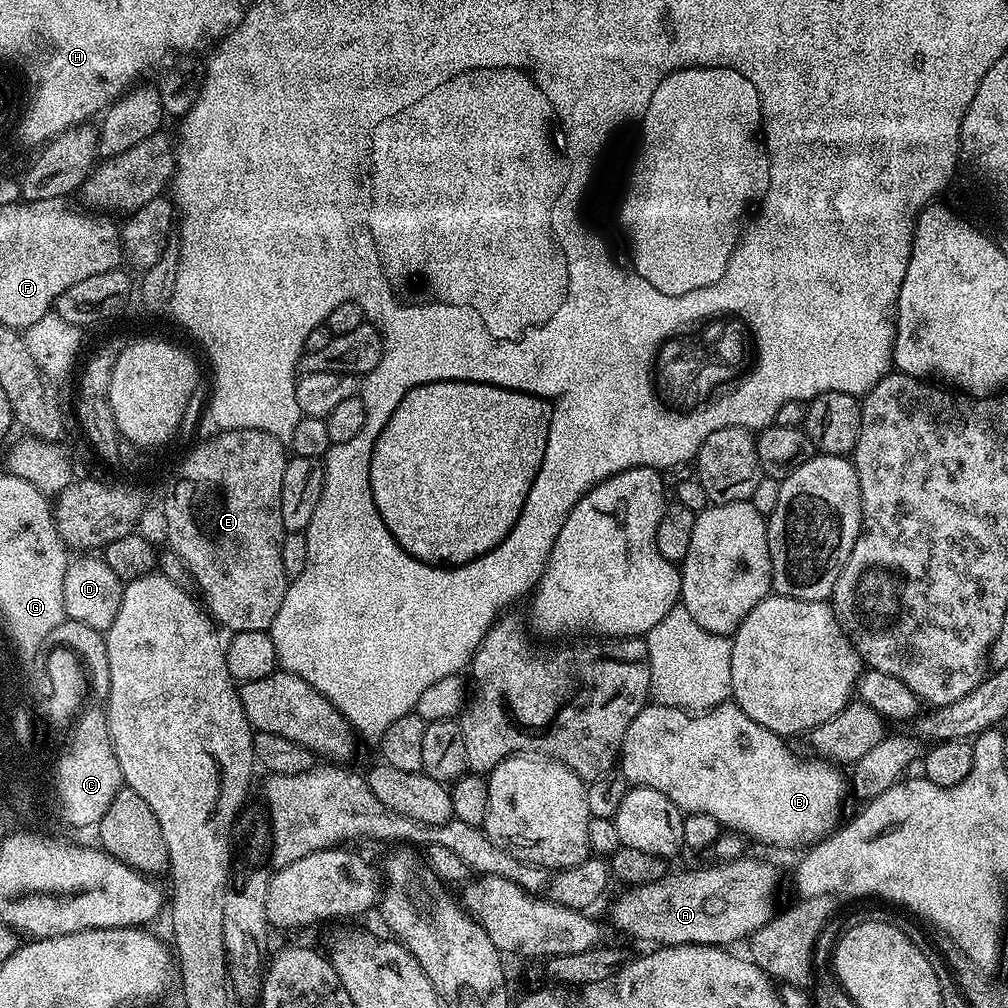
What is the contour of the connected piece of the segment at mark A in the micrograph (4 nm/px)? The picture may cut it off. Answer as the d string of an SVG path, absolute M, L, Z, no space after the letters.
M744 856L741 860L728 860L725 864L714 864L710 868L688 868L685 872L673 871L671 874L662 877L658 882L649 884L638 884L629 887L612 904L612 924L620 932L633 936L636 940L653 940L651 943L656 946L667 946L670 944L718 944L721 946L732 946L735 940L747 941L758 929L766 926L778 911L776 905L776 868L768 860L755 860L752 856Z

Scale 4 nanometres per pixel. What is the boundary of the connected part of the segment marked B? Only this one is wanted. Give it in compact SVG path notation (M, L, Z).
M649 702L645 704L644 709L638 714L638 718L634 718L634 722L630 722L630 726L626 730L626 738L622 738L618 768L628 779L629 785L637 788L658 790L658 794L666 794L666 798L670 798L670 802L678 805L680 811L685 814L690 812L710 814L710 818L714 818L719 822L721 829L727 830L732 834L739 834L744 838L749 836L750 839L757 840L760 844L773 844L776 848L801 847L800 849L803 849L805 846L811 846L816 841L824 839L825 836L831 836L837 828L841 827L840 807L844 804L844 791L849 791L850 784L846 779L845 773L843 776L839 772L841 769L832 760L821 758L816 754L799 756L788 744L791 743L785 737L780 736L776 732L766 730L766 726L758 726L758 722L754 722L754 718L747 716L735 702L725 702L719 704L717 708L710 708L707 712L699 714L693 714L682 708L671 708L665 704Z

